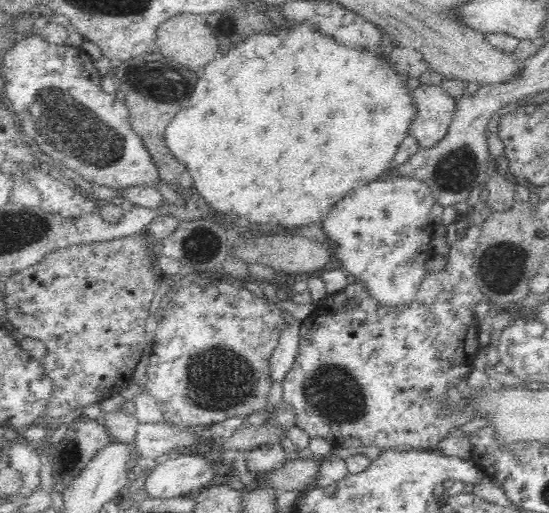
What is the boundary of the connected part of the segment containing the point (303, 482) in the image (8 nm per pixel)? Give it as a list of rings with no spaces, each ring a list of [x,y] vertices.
[[[305,454],[295,461],[285,464],[271,476],[267,476],[267,482],[281,492],[297,490],[307,495],[318,487],[317,472],[320,467],[321,464],[317,458]]]

